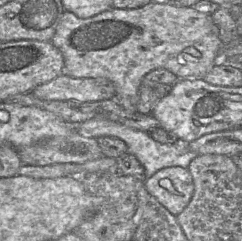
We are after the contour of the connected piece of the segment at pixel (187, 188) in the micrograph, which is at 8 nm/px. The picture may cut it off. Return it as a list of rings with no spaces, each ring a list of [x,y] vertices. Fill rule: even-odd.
[[[167,167],[144,180],[144,187],[171,214],[177,216],[189,204],[194,192],[191,173],[183,167]]]

